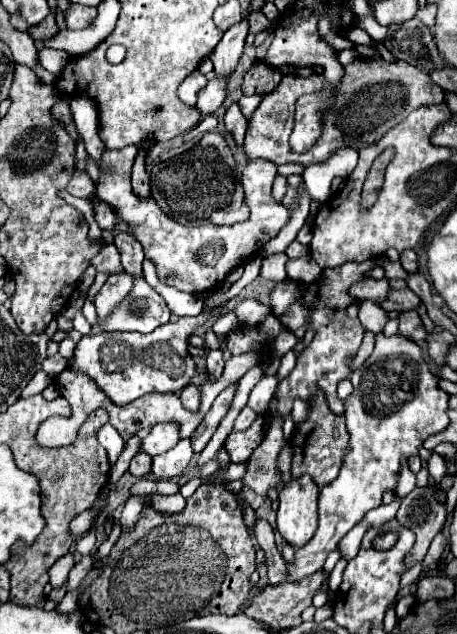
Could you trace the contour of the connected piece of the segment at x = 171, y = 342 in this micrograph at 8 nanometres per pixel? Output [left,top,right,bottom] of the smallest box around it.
[67,312,209,406]

